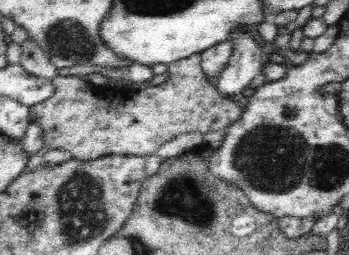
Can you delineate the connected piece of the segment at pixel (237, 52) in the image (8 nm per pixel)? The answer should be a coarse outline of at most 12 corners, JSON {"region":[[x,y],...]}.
{"region":[[245,28],[232,30],[232,54],[215,87],[243,98],[261,73],[262,44]]}

